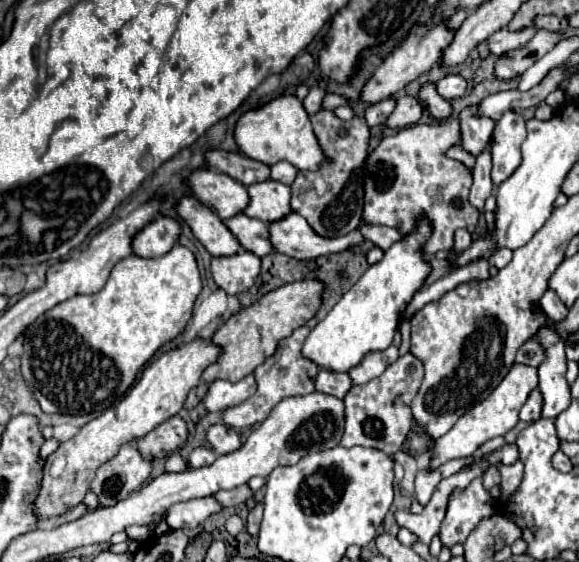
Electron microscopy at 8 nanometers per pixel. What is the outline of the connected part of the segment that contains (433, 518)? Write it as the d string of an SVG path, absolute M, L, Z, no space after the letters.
M476 462L468 472L462 474L454 474L450 478L444 478L438 488L432 494L432 500L424 506L424 510L420 514L410 514L406 510L396 510L396 524L402 528L408 528L412 534L418 536L420 542L430 544L432 536L438 534L440 524L444 520L446 514L446 506L448 506L448 496L452 494L454 488L466 488L476 476L484 474L488 468L486 462Z

